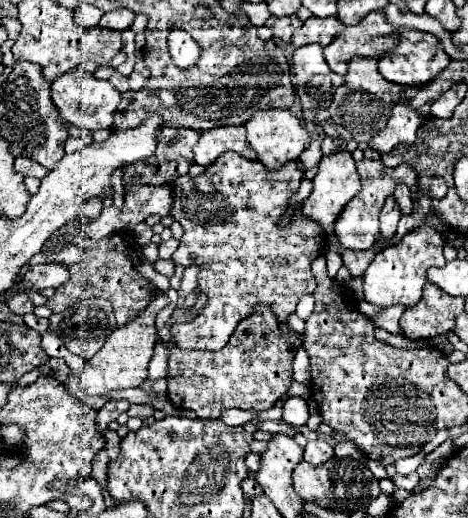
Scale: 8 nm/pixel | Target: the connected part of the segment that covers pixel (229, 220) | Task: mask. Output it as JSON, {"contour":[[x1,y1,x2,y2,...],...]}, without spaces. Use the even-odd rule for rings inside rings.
{"contour":[[227,151,216,162,221,162,218,171,205,171,195,179,179,177,171,183,175,189,171,217,179,221,185,231,171,261,181,267,197,265,201,269,197,277,199,289,209,297,209,303,197,317,187,323,171,325,173,341,183,349,221,349,227,345,235,325,253,315,259,303,265,303,279,323,287,323,289,315,295,313,299,299,315,291,311,261,327,249,327,235,323,227,319,227,319,223,313,219,307,219,299,209,295,209,287,225,281,225,281,217,287,211,287,199,297,191,303,179,303,169,297,161,285,163,285,167,279,167,279,171,268,171,257,160,249,161,238,153]]}

